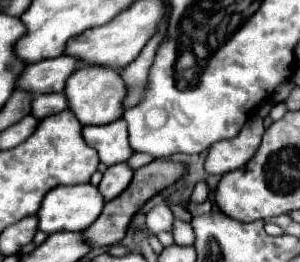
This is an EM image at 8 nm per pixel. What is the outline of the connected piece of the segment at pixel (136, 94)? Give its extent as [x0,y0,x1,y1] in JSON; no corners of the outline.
[122,19,168,109]

